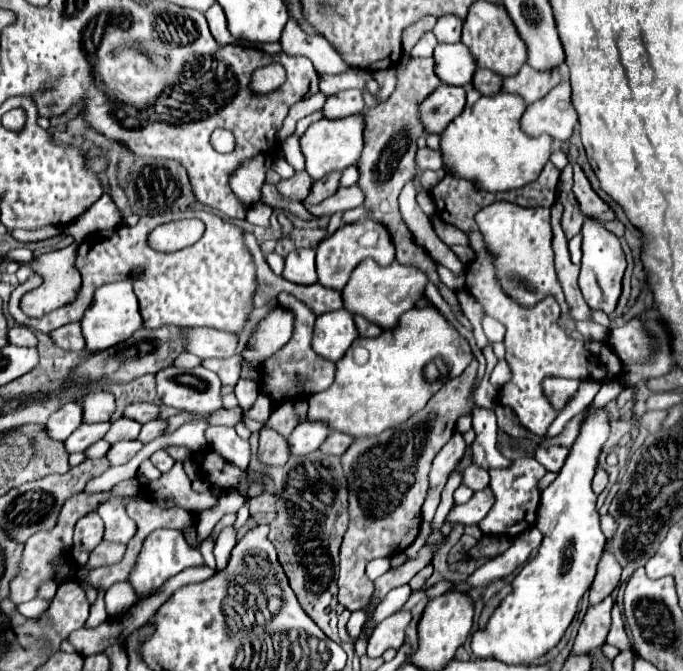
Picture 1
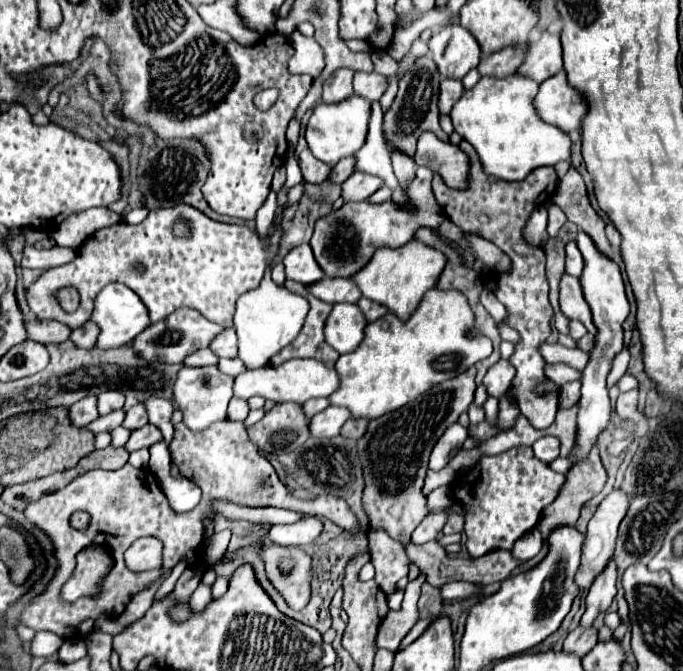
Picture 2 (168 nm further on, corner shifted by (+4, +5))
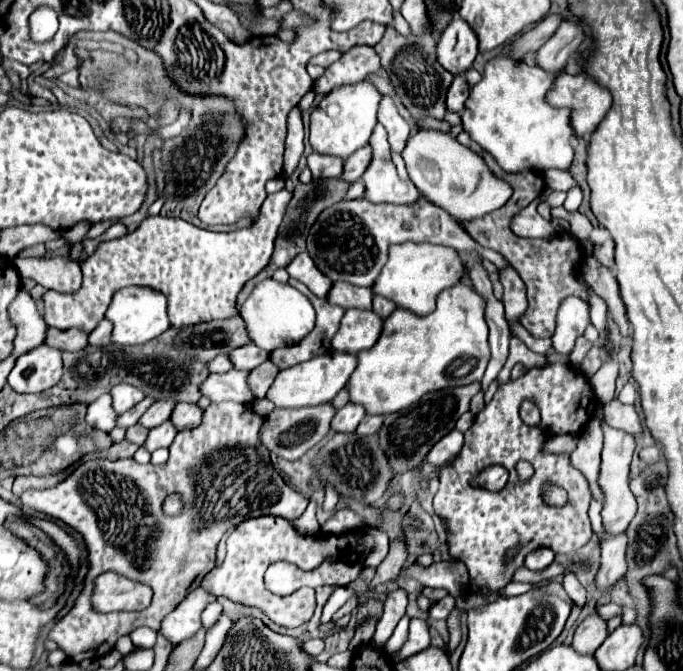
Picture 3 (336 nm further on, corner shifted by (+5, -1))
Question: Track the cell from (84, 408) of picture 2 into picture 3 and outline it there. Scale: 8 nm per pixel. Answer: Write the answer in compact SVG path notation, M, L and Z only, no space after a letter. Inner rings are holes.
M109 392L103 394L99 400L91 402L89 408L87 408L87 422L93 426L93 428L99 428L103 432L111 432L115 426L117 426L117 412L113 410L111 406L111 396Z

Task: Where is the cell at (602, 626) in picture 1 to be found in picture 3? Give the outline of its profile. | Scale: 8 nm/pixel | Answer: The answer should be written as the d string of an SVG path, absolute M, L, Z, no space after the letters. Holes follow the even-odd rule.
M597 500L590 503L589 518L591 518L591 524L593 524L595 536L601 540L601 568L595 576L595 582L597 582L599 588L611 588L627 572L627 562L625 562L627 536L625 534L609 536L603 530L601 504Z

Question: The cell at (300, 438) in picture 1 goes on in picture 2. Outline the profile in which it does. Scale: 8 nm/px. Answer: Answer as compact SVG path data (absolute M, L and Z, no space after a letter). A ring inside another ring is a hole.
M328 406L326 410L322 410L314 418L310 418L310 422L308 422L310 436L314 436L314 438L334 438L348 418L350 418L348 410L338 408L338 406Z

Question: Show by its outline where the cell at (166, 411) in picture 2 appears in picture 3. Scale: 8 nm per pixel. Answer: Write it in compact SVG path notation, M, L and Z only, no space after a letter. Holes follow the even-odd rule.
M181 402L171 414L171 422L177 426L177 430L197 428L201 424L201 418L203 418L203 408L199 404L189 404L189 402Z

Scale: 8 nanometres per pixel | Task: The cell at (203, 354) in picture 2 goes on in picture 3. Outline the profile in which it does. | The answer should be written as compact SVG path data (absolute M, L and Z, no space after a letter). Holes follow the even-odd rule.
M221 354L221 356L217 356L215 360L209 362L209 370L211 372L227 372L231 368L233 368L233 364L231 364L229 356L225 356L225 354Z

